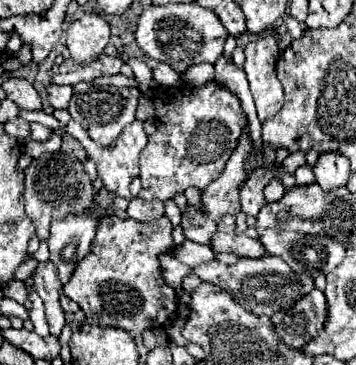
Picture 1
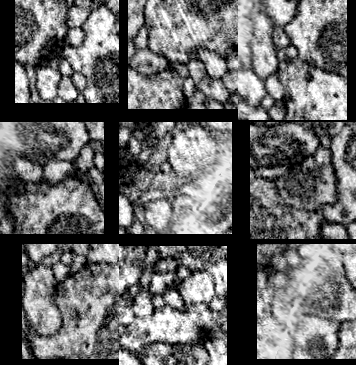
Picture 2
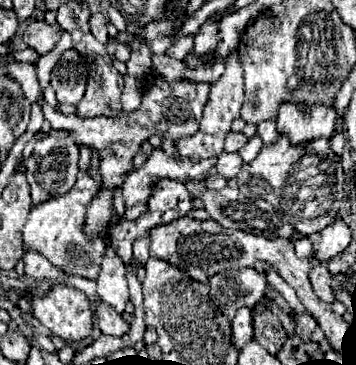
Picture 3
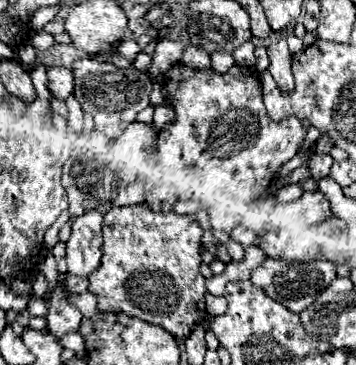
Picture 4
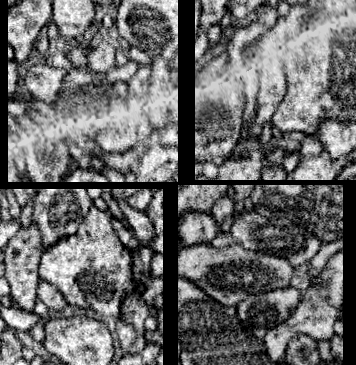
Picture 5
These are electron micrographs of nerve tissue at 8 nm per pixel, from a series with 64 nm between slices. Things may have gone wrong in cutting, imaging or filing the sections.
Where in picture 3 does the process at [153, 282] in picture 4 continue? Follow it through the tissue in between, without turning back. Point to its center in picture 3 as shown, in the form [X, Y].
[56, 229]

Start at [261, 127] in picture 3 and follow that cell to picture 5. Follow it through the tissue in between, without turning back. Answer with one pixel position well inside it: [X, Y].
[311, 146]

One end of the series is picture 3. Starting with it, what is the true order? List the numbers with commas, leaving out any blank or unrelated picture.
3, 5, 1, 2, 4

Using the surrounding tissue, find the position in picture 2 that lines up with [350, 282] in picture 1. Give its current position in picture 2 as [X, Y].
[354, 145]

